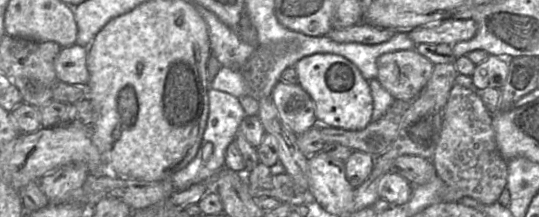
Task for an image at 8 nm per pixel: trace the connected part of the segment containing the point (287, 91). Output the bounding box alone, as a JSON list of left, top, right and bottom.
[271,81,316,135]

